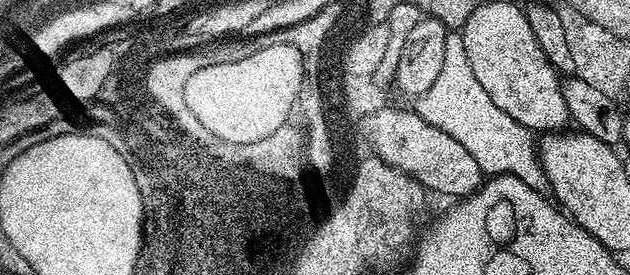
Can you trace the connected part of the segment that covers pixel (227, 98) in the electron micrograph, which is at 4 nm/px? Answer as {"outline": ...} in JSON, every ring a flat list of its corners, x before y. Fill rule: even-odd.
{"outline":[[281,45,259,50,249,58,224,62,222,65,207,66,205,69,185,77,183,87,183,104,189,107,188,115,197,119,225,142,259,142,260,139,274,134,283,124,286,108,290,101,299,94,299,86,303,79,303,62,301,50,293,46]]}

